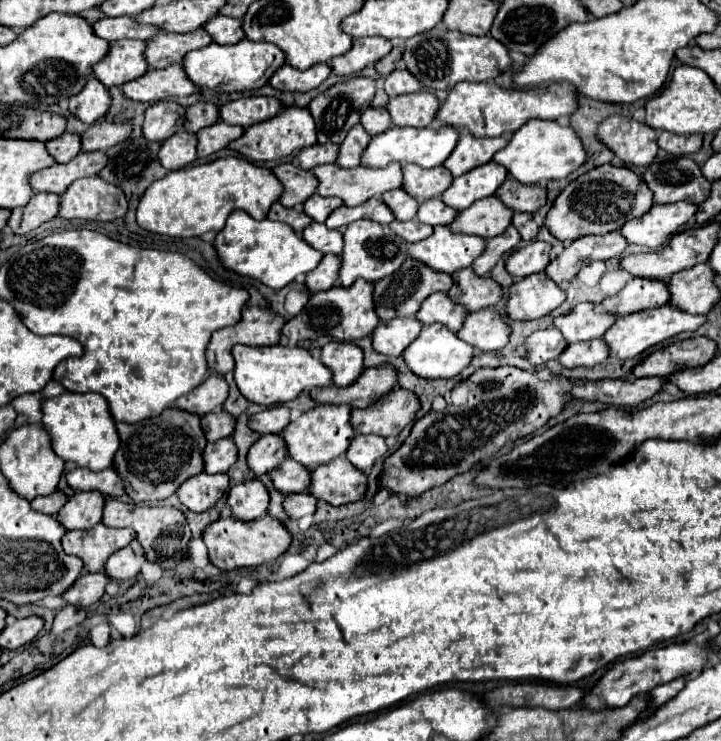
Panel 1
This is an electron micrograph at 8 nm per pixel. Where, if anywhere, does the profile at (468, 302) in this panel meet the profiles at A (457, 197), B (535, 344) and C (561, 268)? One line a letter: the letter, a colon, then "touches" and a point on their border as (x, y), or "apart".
A: apart
B: apart
C: apart

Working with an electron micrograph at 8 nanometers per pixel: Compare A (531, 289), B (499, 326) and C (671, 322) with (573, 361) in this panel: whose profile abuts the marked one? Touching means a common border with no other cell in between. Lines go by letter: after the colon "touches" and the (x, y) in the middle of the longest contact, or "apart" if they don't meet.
A: apart
B: apart
C: touches (605, 346)

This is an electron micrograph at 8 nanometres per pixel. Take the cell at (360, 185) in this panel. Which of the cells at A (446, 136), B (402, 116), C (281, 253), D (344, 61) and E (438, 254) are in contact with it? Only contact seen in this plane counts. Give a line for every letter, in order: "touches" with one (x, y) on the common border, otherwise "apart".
A: touches (380, 167)
B: apart
C: apart
D: apart
E: apart

